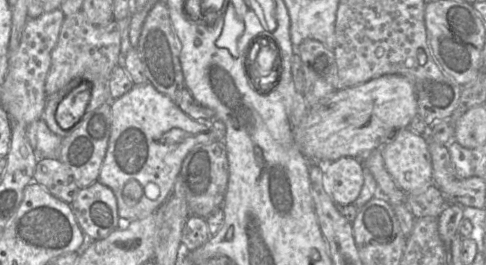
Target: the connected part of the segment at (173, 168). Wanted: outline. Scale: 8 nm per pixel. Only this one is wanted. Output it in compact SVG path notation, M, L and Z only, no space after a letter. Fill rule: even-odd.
M147 82L134 85L130 91L111 101L112 125L111 135L104 161L102 163L98 182L109 187L117 199L117 211L120 218L134 221L143 219L154 213L165 201L175 180L180 174L183 160L197 145L216 142L212 121L194 120L185 114L175 102L158 92ZM131 180L136 180L143 188L143 194L135 205L125 202L123 188Z

